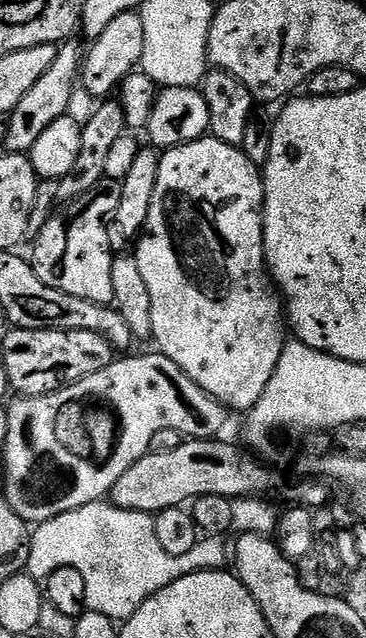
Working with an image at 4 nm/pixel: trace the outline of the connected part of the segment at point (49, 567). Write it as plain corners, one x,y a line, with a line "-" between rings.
97,502
35,525
27,575
44,582
59,568
78,570
86,581
88,611
123,622
170,582
195,572
215,572
229,563
229,553
220,542
201,542
190,554
181,556
171,556
155,546
140,548
139,542
132,540
132,520
134,513
130,510
116,508
111,502

